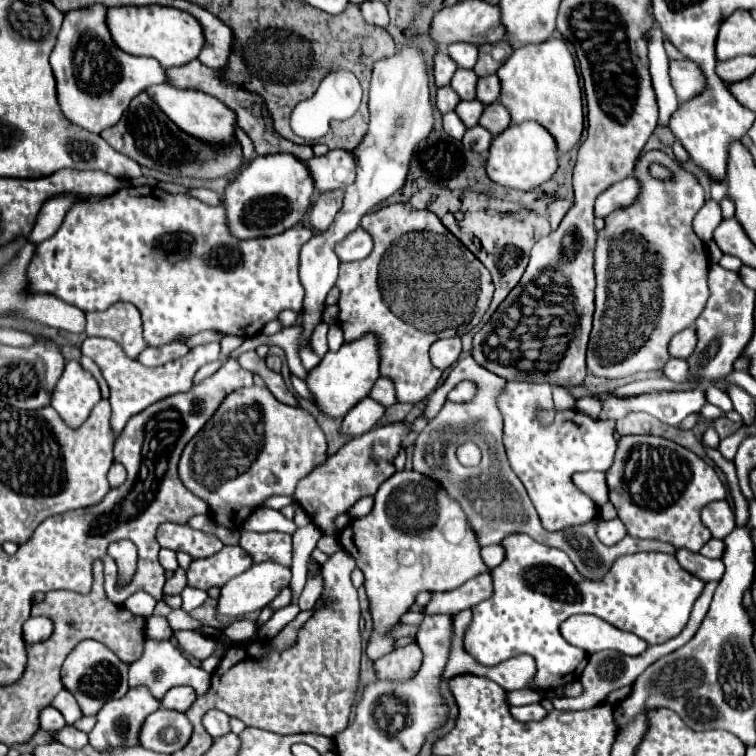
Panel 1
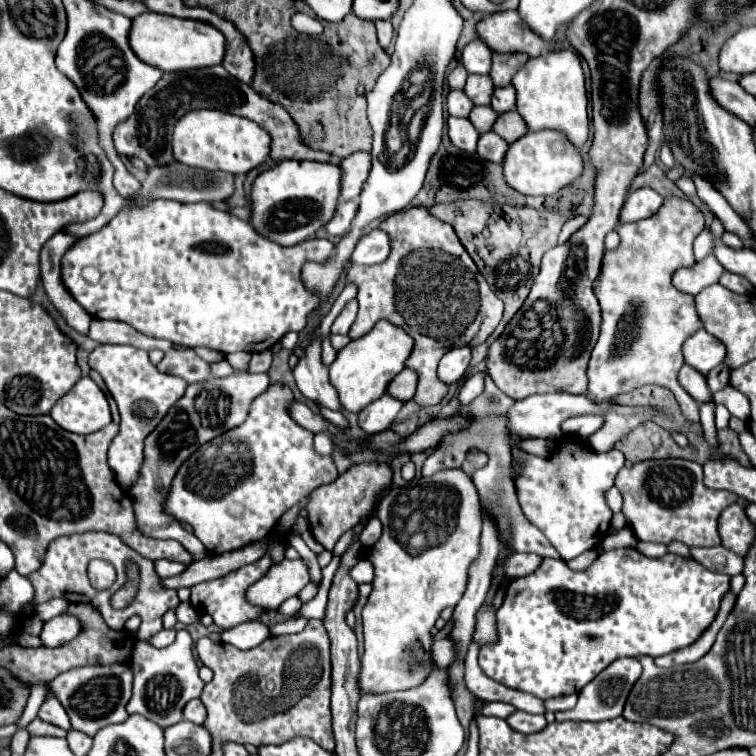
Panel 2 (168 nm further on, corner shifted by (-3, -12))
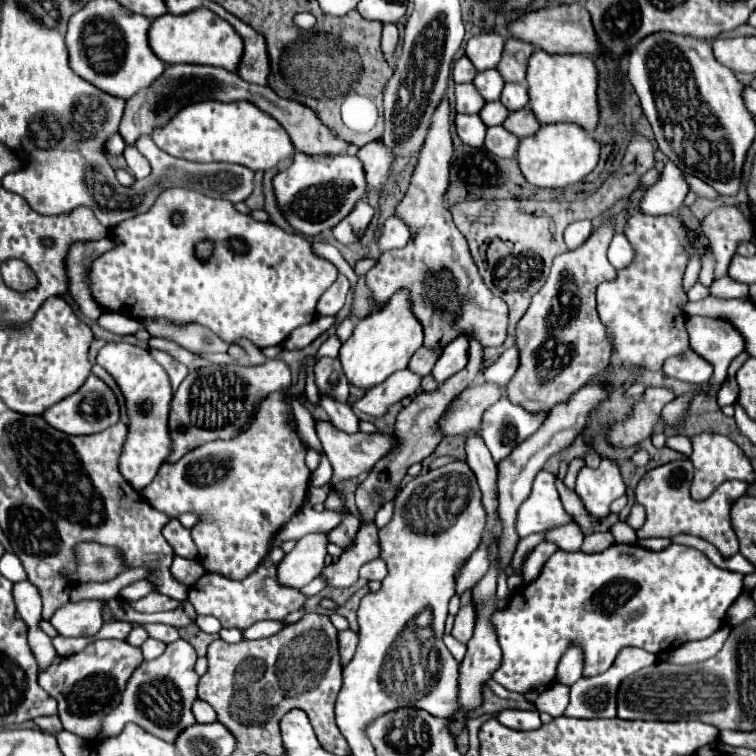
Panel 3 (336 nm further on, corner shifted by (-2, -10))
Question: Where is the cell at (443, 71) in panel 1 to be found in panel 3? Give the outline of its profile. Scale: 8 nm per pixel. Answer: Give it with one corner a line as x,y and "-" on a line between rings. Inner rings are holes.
462,56
462,58
454,64
454,80
456,80
456,82
472,82
474,76
476,76
474,64
472,64
466,56

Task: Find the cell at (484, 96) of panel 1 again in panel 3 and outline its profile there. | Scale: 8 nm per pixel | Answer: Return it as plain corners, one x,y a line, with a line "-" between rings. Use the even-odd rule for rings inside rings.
506,84
504,86
504,90
502,90
502,104
508,108
508,110
520,110
520,108
524,108
524,106
528,106
528,100
530,100
530,96
528,96
528,88
526,88
526,84

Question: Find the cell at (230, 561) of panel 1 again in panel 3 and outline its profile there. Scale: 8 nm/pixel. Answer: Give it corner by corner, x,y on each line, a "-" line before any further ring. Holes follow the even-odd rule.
274,548
270,552
270,558
258,566
250,578
244,578
242,582
234,582
228,578
222,578
220,574
204,574
192,588
190,588
190,604
194,606
196,614
210,614
222,622
224,628
238,628
246,630
254,622
260,620
284,620
290,612
304,606
306,596
298,588
288,588
278,582
278,564
282,562
284,552
282,548

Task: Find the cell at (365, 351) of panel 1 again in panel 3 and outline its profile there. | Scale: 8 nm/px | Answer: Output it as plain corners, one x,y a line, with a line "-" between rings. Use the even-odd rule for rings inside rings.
398,290
384,306
376,308
372,314
362,318
350,336
348,342
340,348
340,362
344,366
344,374
354,386
372,388
378,382
384,382
394,370
402,370
408,366
412,354
422,346
424,330
418,318
412,312
410,290

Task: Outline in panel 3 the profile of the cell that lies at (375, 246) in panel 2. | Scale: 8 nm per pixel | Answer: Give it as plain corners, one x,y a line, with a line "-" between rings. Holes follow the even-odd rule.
392,216
392,218
388,218
384,222
384,232
382,232
382,236
380,236
378,242
380,242
382,252
386,252
386,250
392,250
392,248
406,246
408,240
410,240
410,228
408,228
408,224
402,218

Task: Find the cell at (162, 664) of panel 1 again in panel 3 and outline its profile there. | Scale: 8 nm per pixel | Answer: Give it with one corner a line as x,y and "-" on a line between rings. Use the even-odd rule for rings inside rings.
182,638
166,646
160,658
142,662
126,682
126,690
122,692
120,704
102,720
98,740
112,738
114,734
120,734
128,722
134,722
142,730
154,734
156,738
162,738
164,742
174,744
184,728
196,724
196,718
192,714
192,702
198,698
196,684
200,676
194,672
192,662
196,662
196,652

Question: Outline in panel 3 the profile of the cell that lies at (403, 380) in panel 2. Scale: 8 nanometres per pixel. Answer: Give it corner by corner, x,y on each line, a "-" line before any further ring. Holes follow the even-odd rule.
422,346
420,350
416,350
416,354
412,356
410,360
410,370
414,370
416,374
422,374
422,376
428,376
436,364
436,360
440,358
442,354
442,348
426,348

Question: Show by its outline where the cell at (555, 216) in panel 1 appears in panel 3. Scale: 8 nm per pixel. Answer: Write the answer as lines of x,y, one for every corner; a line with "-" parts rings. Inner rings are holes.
582,220
582,222
574,222
566,228
564,232
564,242
570,250
582,246
582,242
586,242
592,234
592,222
590,220

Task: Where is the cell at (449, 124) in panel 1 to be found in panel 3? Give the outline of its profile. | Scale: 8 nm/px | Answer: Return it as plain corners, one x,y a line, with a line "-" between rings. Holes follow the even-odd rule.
456,114
456,130
462,142
468,146
484,146
484,136
486,136
486,124
482,122
480,116
466,116
466,114

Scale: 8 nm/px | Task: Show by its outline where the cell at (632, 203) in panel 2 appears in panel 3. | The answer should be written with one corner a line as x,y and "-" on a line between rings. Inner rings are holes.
668,162
660,174
660,180
646,190
640,208
644,214
654,214
654,216
674,214
684,204
688,192
690,186
684,178
684,172
678,170
678,166
674,166
672,162

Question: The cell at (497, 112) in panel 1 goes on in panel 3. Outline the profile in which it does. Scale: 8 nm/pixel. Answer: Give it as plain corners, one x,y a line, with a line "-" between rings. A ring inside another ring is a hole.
522,108
516,112
510,112
510,116
506,118
506,122
502,124
506,130
510,130
512,134
516,134
518,138
526,138
538,132
540,122
536,120
534,112
530,108

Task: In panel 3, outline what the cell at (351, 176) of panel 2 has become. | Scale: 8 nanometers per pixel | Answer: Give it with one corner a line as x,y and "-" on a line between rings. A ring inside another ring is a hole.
374,140
366,146
362,146
358,152
358,158
364,164
368,186
374,186
374,188
380,186
388,178
390,166
394,162
392,150
382,140

